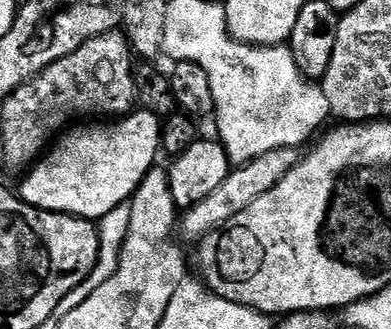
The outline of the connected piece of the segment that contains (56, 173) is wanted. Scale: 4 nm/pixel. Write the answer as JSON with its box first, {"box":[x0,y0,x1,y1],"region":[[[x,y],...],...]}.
{"box":[20,108,163,219],"region":[[[139,108],[121,119],[114,119],[109,123],[86,123],[59,136],[49,152],[25,174],[27,177],[23,179],[22,189],[20,188],[22,200],[29,205],[35,205],[37,209],[47,209],[50,213],[101,219],[108,215],[108,211],[127,204],[148,175],[148,171],[155,168],[157,161],[154,160],[160,157],[162,127],[163,122],[155,113]]]}

